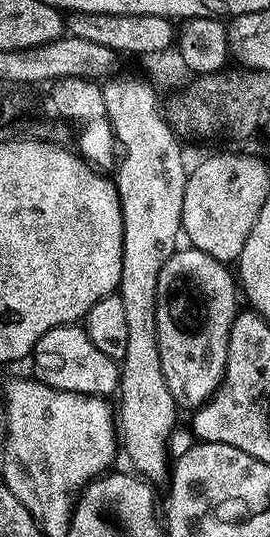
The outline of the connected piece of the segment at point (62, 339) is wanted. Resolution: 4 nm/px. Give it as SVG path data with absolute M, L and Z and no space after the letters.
M78 325L53 327L40 341L36 341L32 352L34 371L39 383L52 389L71 391L81 395L100 395L110 397L118 389L119 364L108 353L100 353L96 345L86 336L85 330Z

